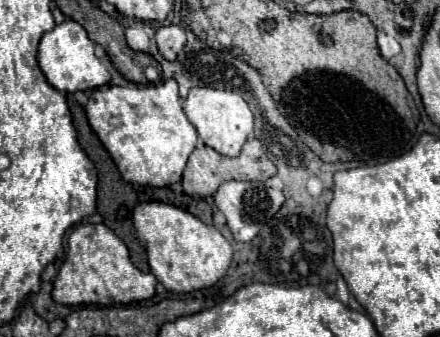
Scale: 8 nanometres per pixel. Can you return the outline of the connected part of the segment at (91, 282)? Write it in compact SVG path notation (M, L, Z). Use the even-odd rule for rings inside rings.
M80 224L68 238L68 254L54 278L52 298L58 304L130 304L154 296L156 278L148 272L140 272L128 256L124 242L104 224Z

